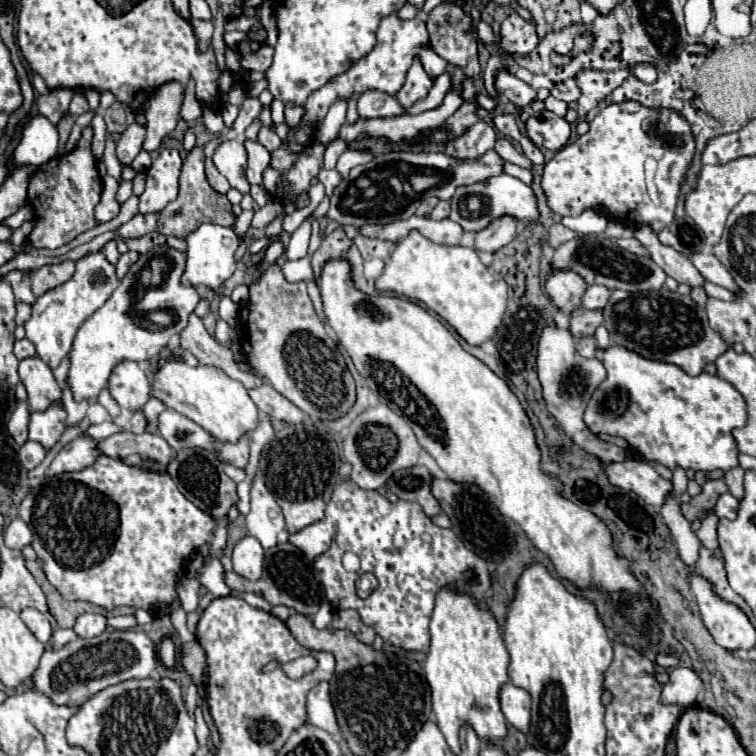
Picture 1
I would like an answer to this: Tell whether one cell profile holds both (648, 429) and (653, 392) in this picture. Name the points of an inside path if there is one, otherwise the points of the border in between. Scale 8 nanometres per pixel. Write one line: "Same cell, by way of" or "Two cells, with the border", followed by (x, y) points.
Same cell, by way of (660, 403)

